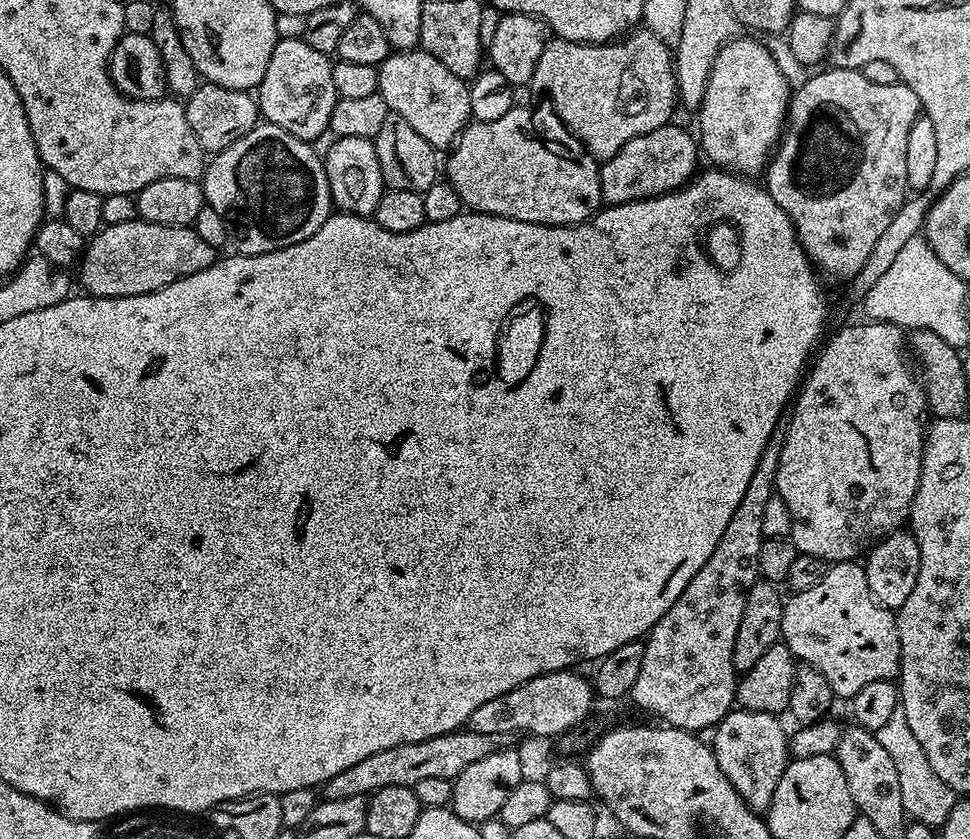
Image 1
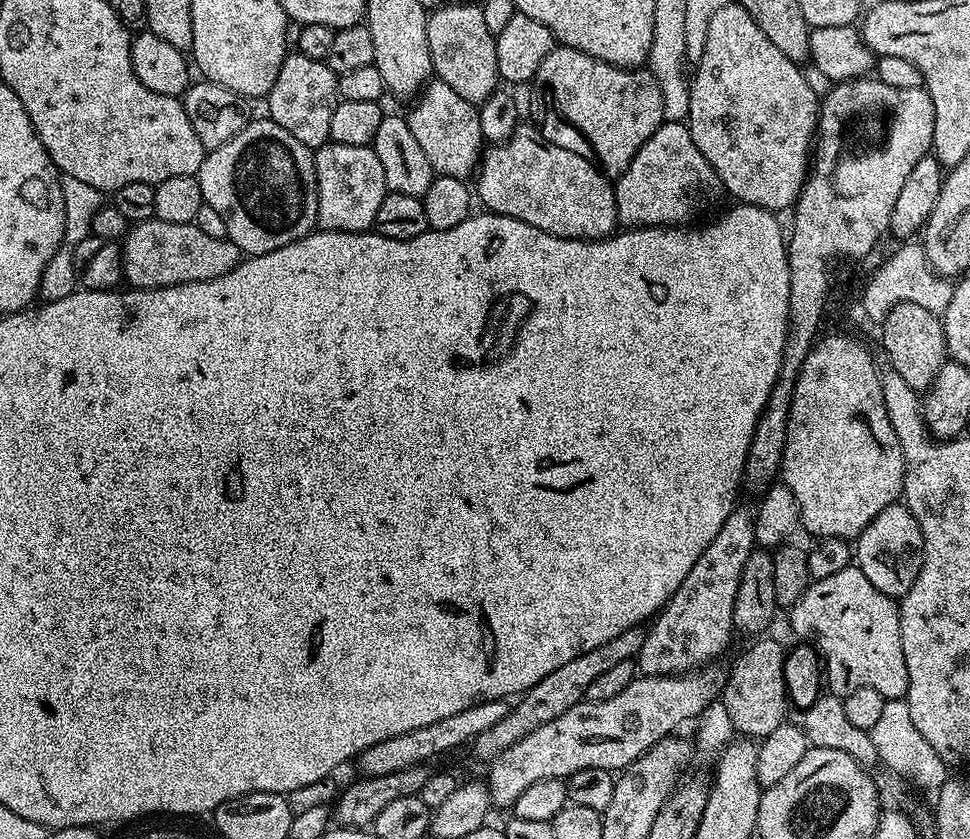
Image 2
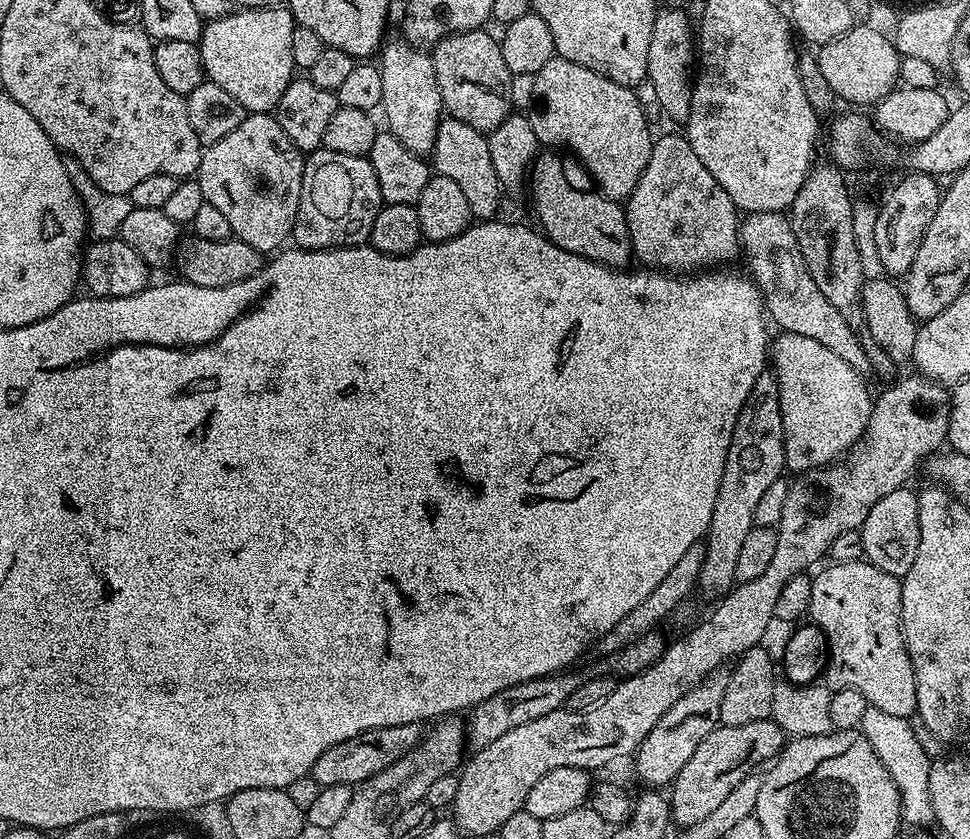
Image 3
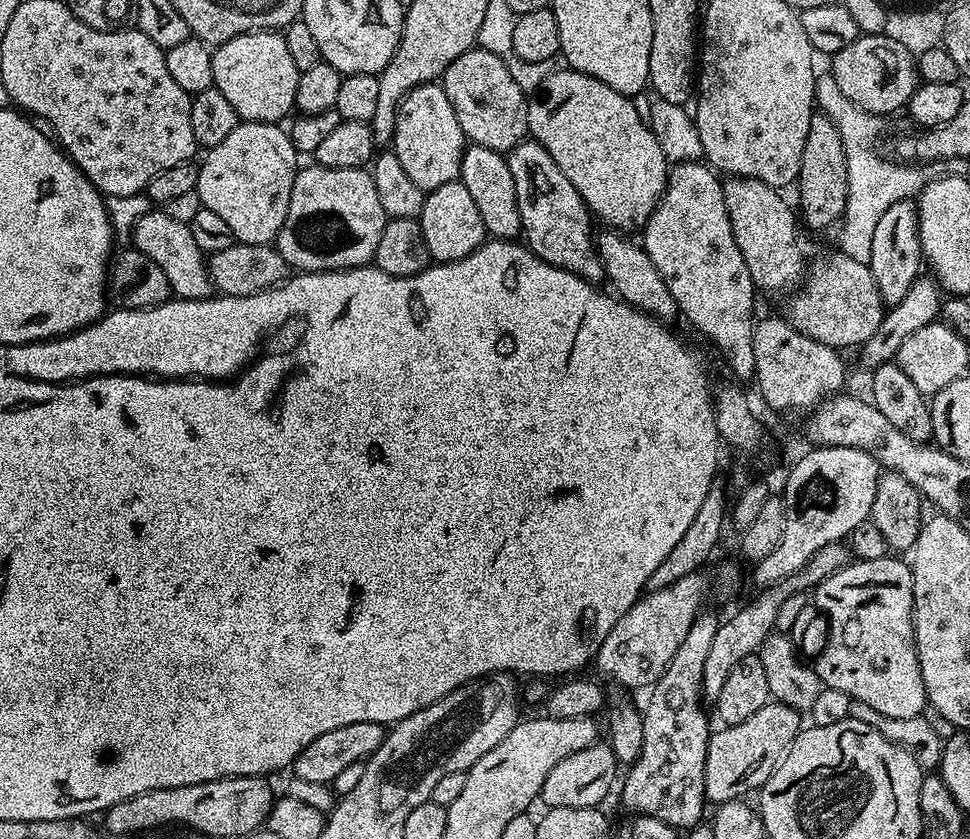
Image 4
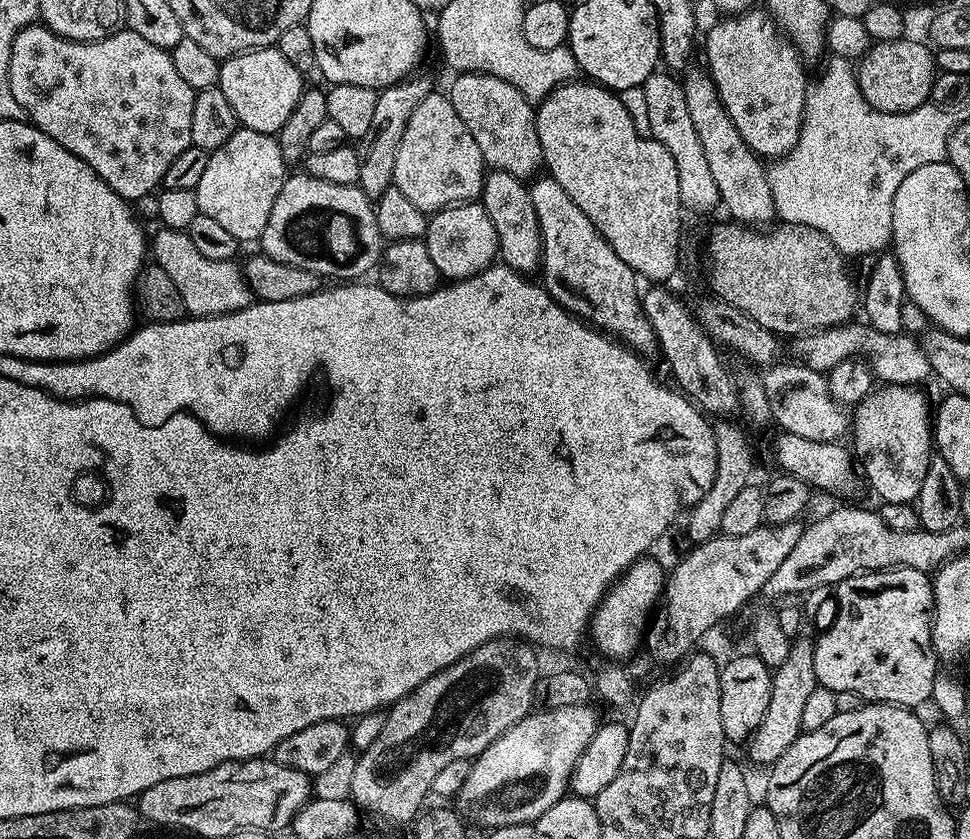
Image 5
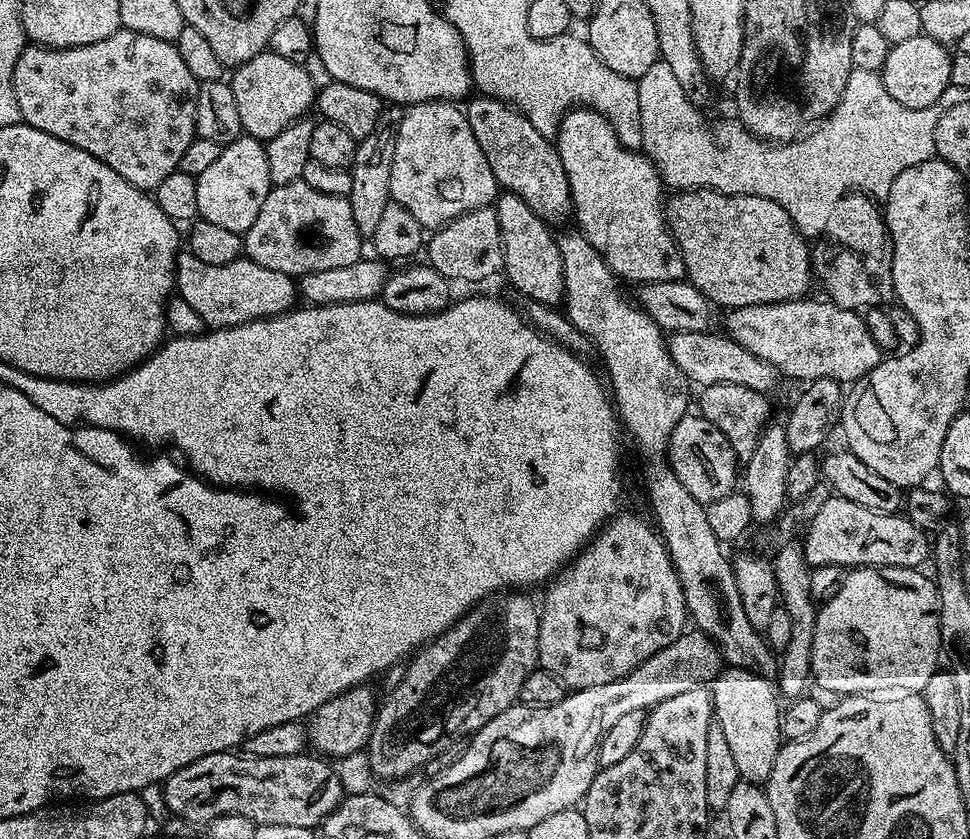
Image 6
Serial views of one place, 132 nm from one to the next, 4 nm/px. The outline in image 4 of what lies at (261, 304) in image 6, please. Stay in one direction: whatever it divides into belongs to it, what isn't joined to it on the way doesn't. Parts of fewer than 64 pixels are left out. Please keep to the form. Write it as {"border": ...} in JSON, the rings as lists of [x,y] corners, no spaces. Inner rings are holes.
{"border":[[[151,210],[143,214],[134,225],[132,244],[137,252],[146,254],[146,258],[150,258],[150,262],[154,262],[162,270],[162,274],[166,274],[166,282],[170,282],[173,297],[207,300],[213,295],[206,253],[200,249],[198,242],[194,242],[194,234],[186,222],[178,222],[162,210]]]}

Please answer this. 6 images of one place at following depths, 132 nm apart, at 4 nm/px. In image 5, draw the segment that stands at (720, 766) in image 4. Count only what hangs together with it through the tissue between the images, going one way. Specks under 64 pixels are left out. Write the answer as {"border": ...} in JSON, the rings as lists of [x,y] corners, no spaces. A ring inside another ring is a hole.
{"border":[[[801,634],[792,640],[790,646],[790,658],[786,658],[786,662],[776,668],[772,673],[772,689],[770,690],[770,706],[766,706],[766,714],[762,714],[762,722],[754,730],[754,734],[748,737],[746,747],[748,747],[748,756],[756,764],[765,764],[771,766],[776,763],[778,758],[782,758],[782,754],[786,754],[786,750],[790,750],[790,746],[802,734],[800,727],[802,726],[802,713],[804,704],[808,696],[817,688],[816,675],[814,674],[814,650],[816,649],[813,637],[807,634]]]}

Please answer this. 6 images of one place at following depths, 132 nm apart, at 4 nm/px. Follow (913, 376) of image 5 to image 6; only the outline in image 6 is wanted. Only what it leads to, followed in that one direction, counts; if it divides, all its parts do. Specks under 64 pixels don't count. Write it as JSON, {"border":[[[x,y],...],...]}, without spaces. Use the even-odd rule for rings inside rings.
{"border":[[[812,299],[731,309],[724,320],[726,335],[738,346],[746,346],[750,354],[762,358],[762,362],[770,362],[787,379],[789,376],[799,382],[811,382],[830,378],[844,386],[861,380],[882,359],[879,346],[870,338],[865,317],[859,311]]]}

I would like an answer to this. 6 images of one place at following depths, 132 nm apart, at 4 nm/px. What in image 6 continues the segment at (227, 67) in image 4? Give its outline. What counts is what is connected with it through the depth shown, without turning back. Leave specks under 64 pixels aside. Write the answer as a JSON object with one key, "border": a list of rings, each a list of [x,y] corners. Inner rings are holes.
{"border":[[[267,50],[235,69],[231,73],[230,83],[234,90],[234,102],[238,106],[241,129],[261,142],[274,138],[274,134],[282,134],[286,126],[301,119],[307,113],[304,111],[314,104],[314,89],[304,66]]]}

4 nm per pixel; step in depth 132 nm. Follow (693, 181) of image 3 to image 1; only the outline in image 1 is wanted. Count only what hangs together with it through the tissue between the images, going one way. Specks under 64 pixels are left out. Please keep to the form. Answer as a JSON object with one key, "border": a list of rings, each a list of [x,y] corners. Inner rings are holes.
{"border":[[[676,122],[662,125],[650,134],[630,138],[614,158],[600,164],[600,185],[602,201],[605,205],[625,204],[635,200],[645,200],[651,196],[661,196],[663,192],[674,192],[684,187],[697,175],[696,156],[698,140]]]}

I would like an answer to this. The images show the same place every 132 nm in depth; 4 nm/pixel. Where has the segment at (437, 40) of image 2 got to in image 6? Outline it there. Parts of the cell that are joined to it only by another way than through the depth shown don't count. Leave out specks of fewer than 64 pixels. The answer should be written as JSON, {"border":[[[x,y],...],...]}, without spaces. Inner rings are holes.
{"border":[[[473,95],[467,101],[466,115],[470,130],[474,130],[474,138],[478,138],[478,146],[482,146],[482,154],[486,154],[486,162],[490,162],[490,170],[494,170],[496,183],[503,191],[521,196],[526,206],[545,222],[560,220],[572,212],[572,195],[562,170],[562,158],[558,158],[549,137],[538,134],[521,112],[492,96]]]}

